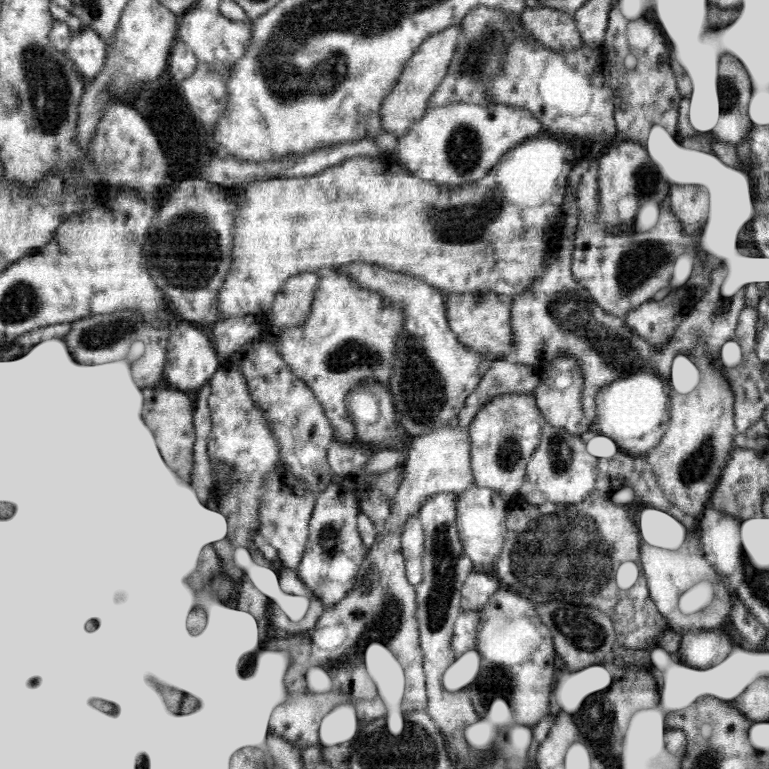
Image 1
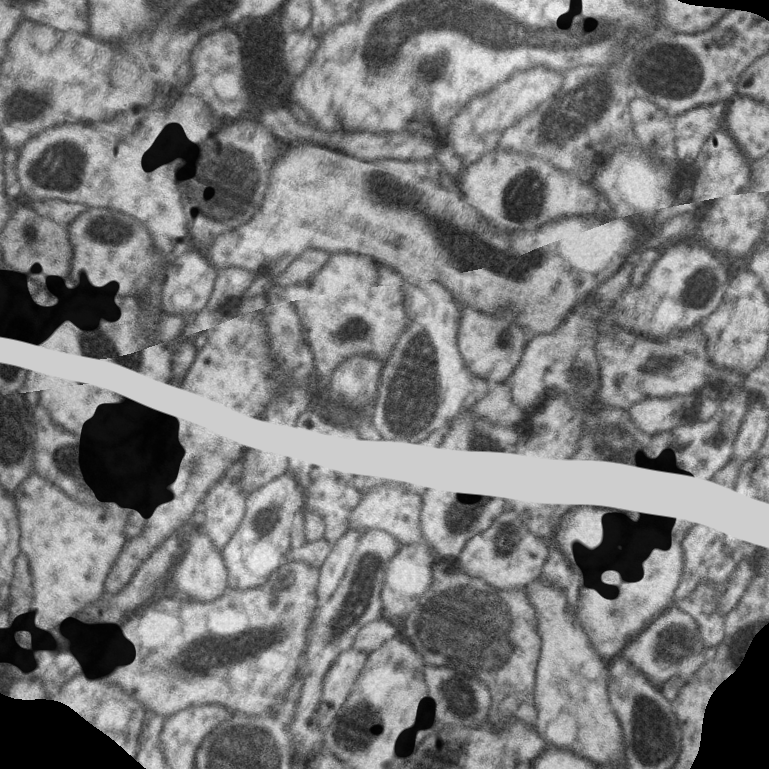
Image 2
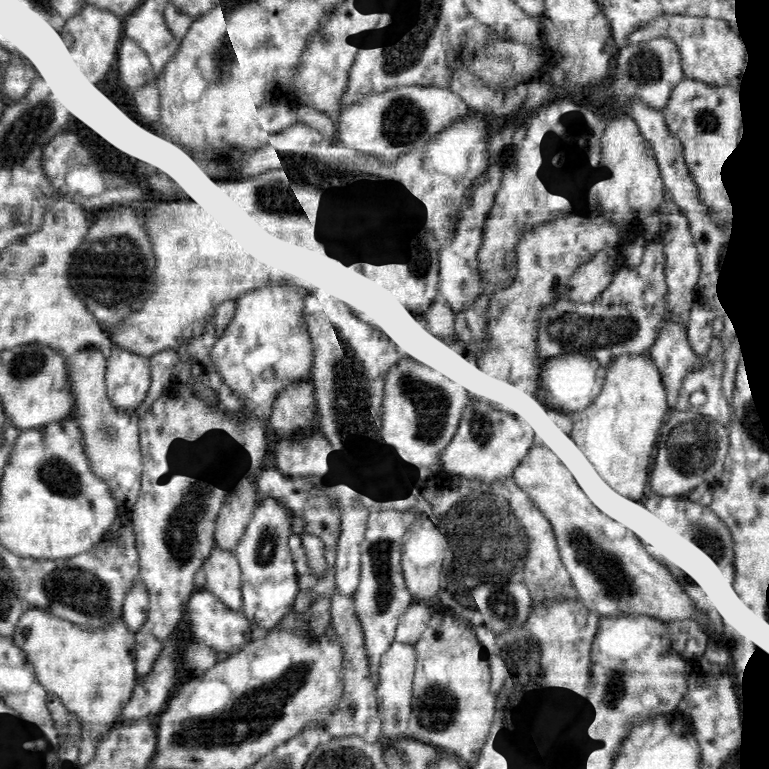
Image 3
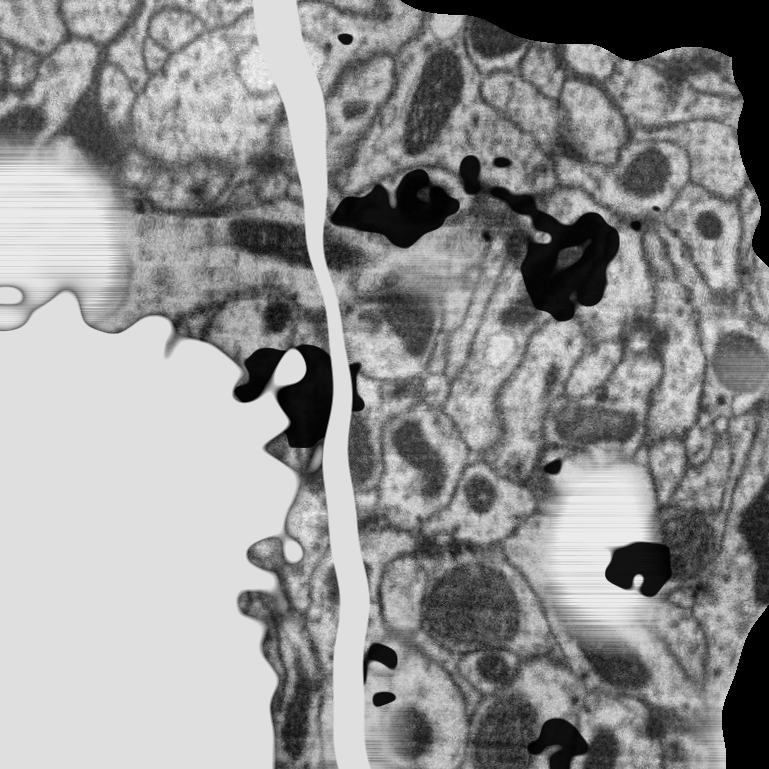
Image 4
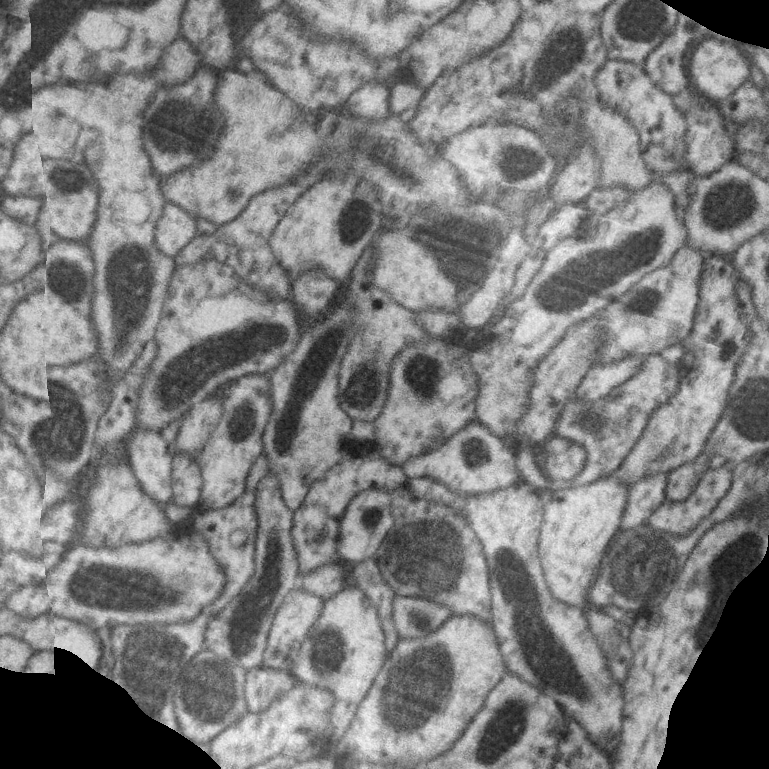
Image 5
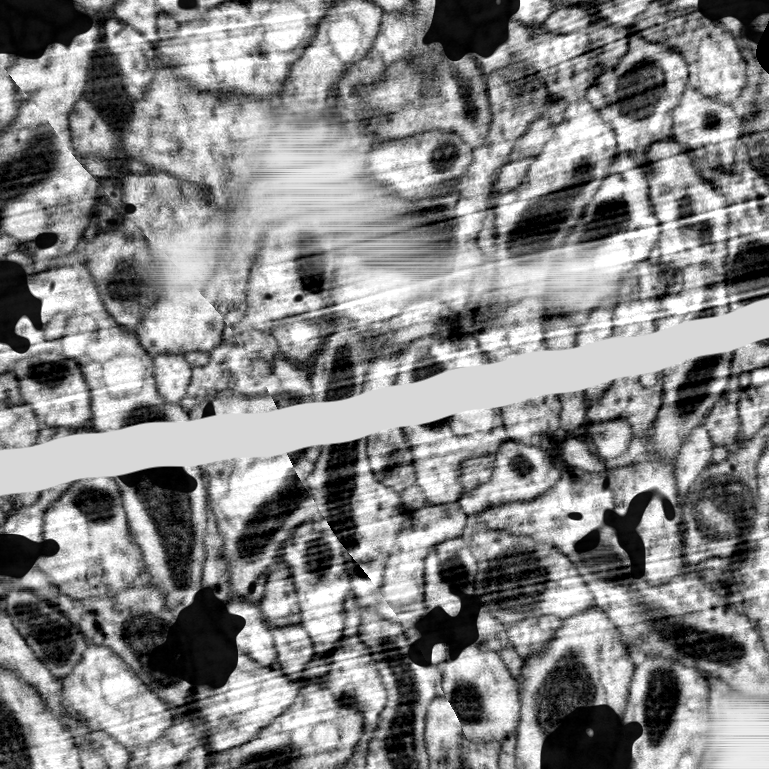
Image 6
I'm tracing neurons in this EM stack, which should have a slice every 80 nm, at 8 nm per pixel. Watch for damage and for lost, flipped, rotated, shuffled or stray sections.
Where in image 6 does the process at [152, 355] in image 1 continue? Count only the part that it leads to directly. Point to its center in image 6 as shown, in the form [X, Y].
[53, 385]

